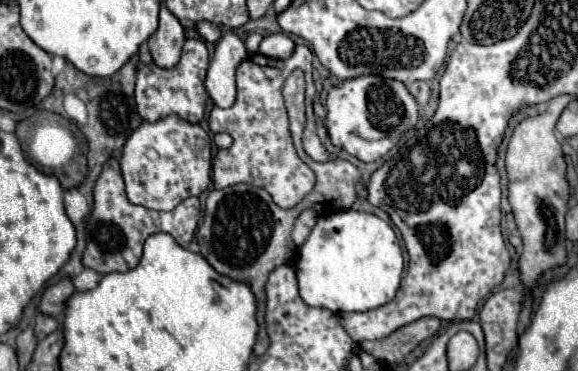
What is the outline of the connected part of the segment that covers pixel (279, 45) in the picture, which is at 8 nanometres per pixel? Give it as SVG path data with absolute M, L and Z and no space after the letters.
M271 34L271 36L265 36L261 46L259 46L259 52L263 56L271 56L271 58L287 58L293 54L293 48L295 48L295 42L285 36L285 34Z

